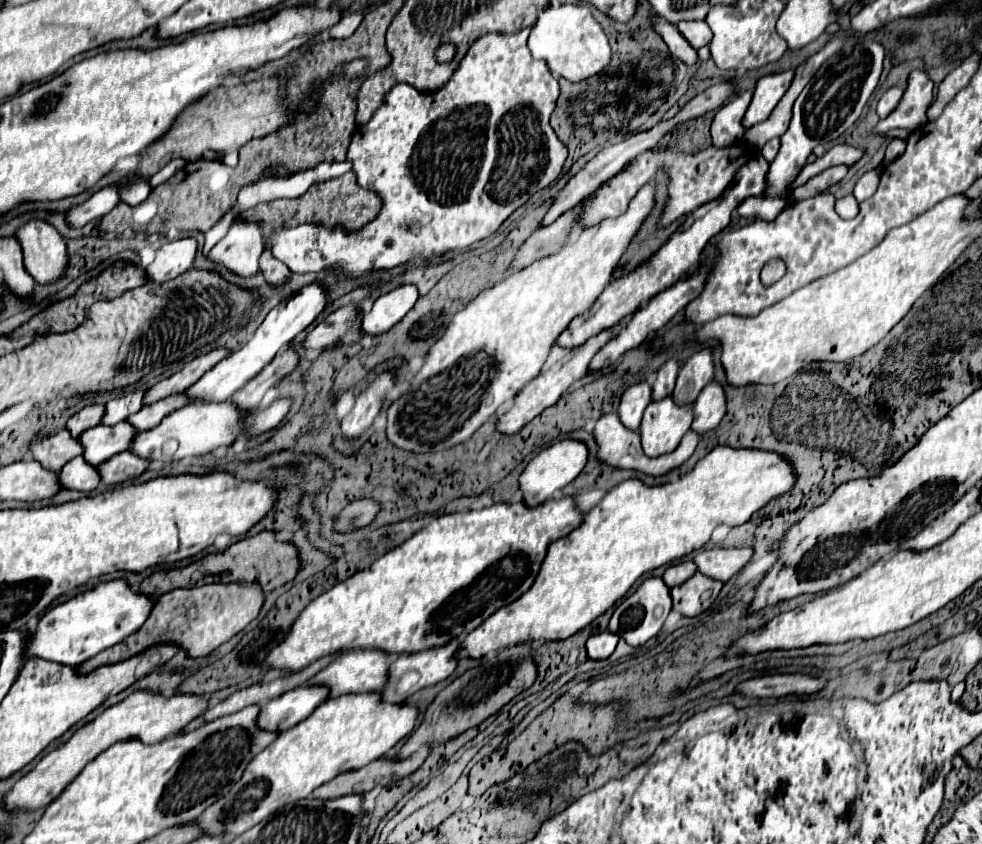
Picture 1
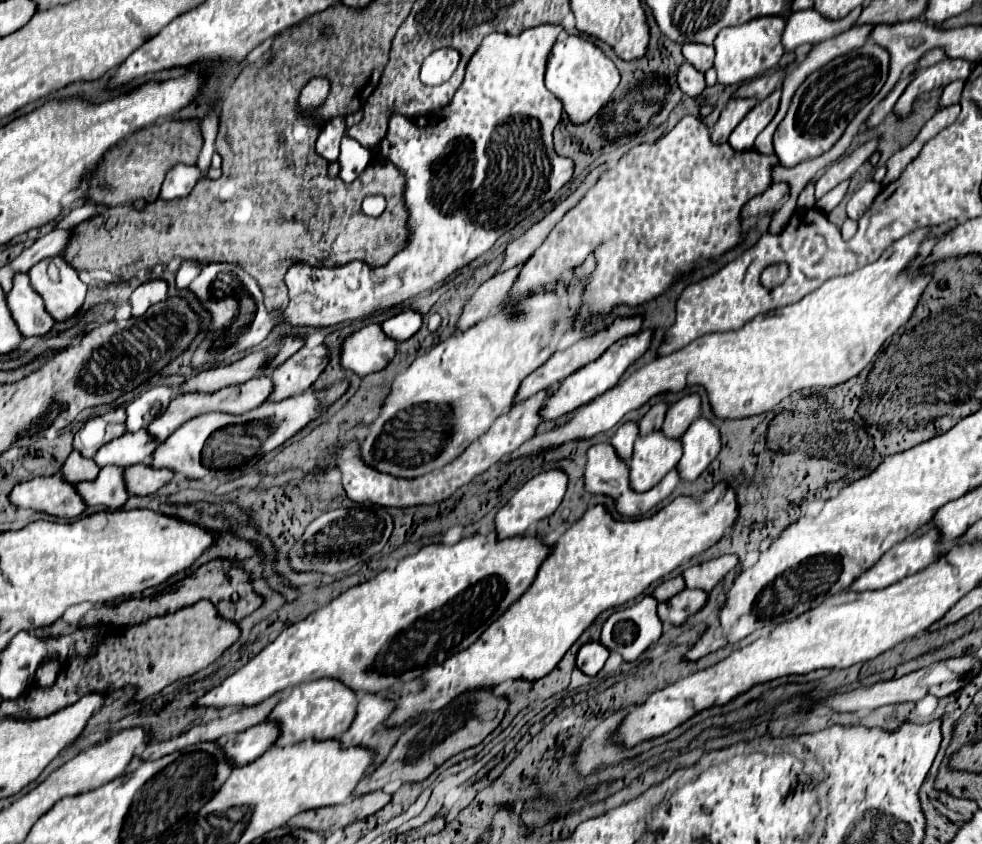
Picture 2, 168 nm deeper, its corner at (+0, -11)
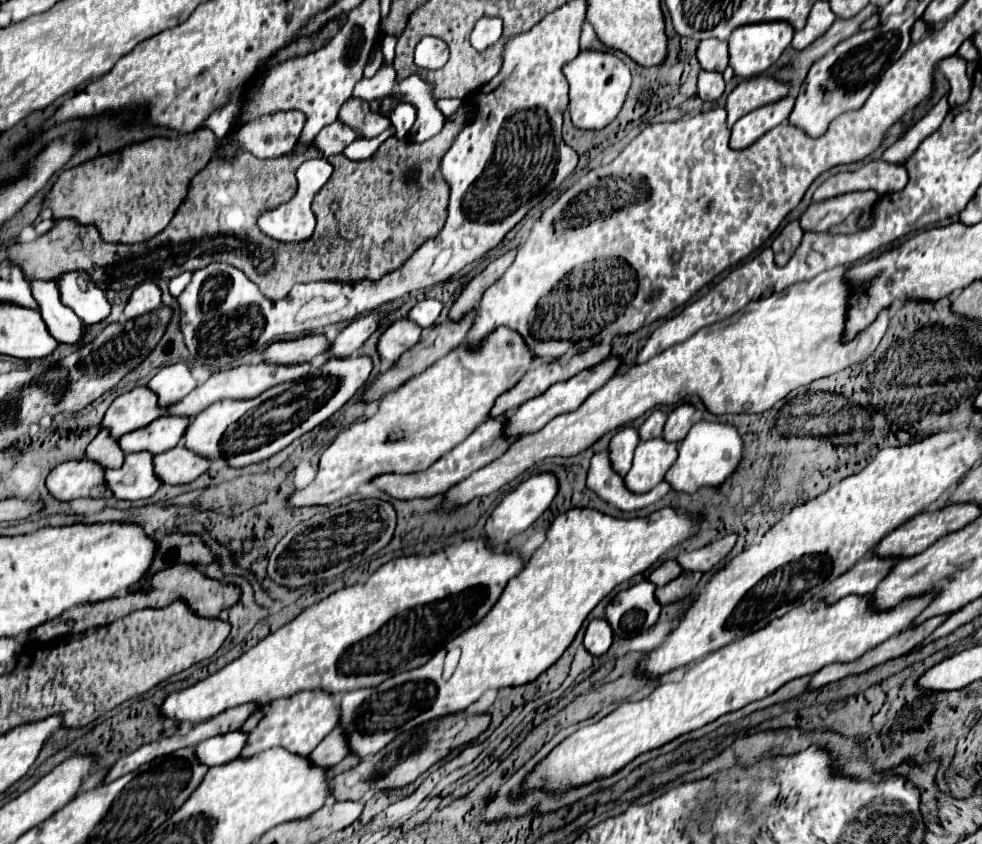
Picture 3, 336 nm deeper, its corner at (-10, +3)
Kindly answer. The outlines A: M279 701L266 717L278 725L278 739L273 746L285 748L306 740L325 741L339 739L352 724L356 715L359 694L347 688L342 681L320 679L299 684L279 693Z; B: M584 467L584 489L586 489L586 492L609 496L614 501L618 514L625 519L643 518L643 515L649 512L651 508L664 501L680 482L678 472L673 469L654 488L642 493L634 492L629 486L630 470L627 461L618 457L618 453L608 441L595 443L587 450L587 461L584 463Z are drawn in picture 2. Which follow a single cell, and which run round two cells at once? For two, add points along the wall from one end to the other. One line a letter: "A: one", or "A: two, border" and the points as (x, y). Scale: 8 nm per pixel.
A: one
B: one

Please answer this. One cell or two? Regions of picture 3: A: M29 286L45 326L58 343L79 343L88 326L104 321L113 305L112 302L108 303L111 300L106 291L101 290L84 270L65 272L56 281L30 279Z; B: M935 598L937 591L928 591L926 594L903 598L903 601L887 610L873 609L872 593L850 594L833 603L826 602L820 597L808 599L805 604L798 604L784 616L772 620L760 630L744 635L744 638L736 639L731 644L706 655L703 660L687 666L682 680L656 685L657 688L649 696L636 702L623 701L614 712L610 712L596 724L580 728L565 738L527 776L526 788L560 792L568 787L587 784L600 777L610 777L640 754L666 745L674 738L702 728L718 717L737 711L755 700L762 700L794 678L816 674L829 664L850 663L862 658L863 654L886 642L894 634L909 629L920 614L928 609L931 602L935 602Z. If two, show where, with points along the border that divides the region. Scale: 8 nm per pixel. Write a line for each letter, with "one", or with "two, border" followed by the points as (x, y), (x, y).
A: two, border (55, 281), (60, 300), (87, 326)
B: one

